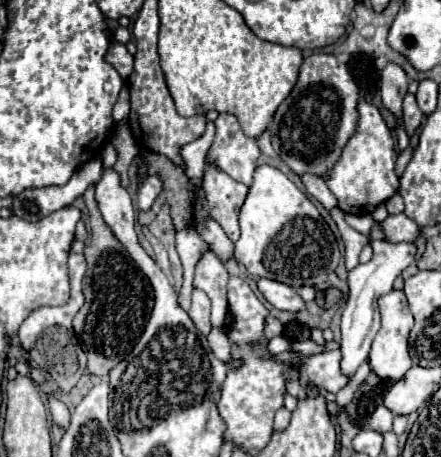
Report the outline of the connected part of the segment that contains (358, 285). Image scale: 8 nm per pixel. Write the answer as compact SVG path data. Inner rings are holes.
M372 240L374 256L370 262L356 266L348 274L348 302L342 314L342 372L346 376L352 376L354 370L368 358L370 344L380 328L380 312L378 312L378 298L388 294L392 290L394 280L400 276L400 272L416 262L416 244L414 242L384 242L384 240Z

